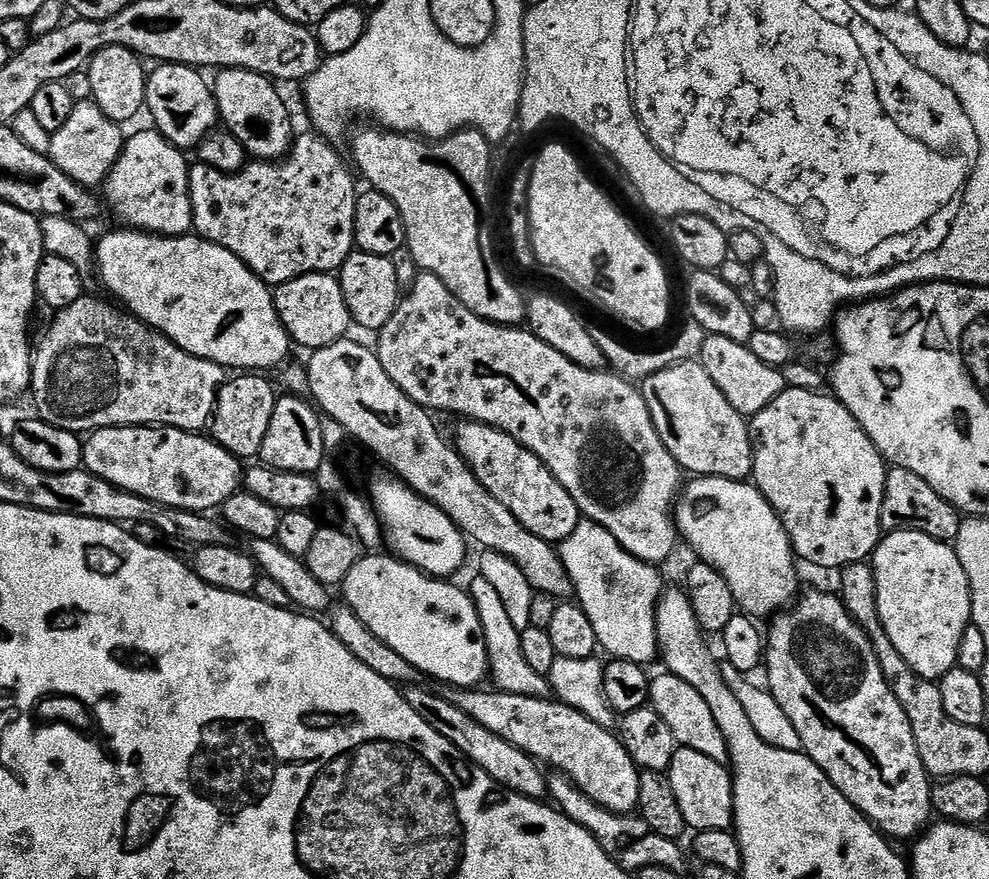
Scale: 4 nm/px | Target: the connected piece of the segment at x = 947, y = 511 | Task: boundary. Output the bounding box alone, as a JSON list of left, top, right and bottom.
[880,467,962,542]

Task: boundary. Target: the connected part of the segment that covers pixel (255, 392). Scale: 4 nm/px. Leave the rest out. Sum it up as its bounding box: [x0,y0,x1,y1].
[210,372,278,460]

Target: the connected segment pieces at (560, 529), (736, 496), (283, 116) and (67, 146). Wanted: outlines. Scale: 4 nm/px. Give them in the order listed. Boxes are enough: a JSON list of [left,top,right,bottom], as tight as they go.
[[454,419,581,545],[674,476,801,618],[212,68,294,160],[47,98,126,189]]

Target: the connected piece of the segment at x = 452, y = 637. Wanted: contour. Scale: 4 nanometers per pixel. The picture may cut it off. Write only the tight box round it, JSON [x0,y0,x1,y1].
[342,554,488,688]

